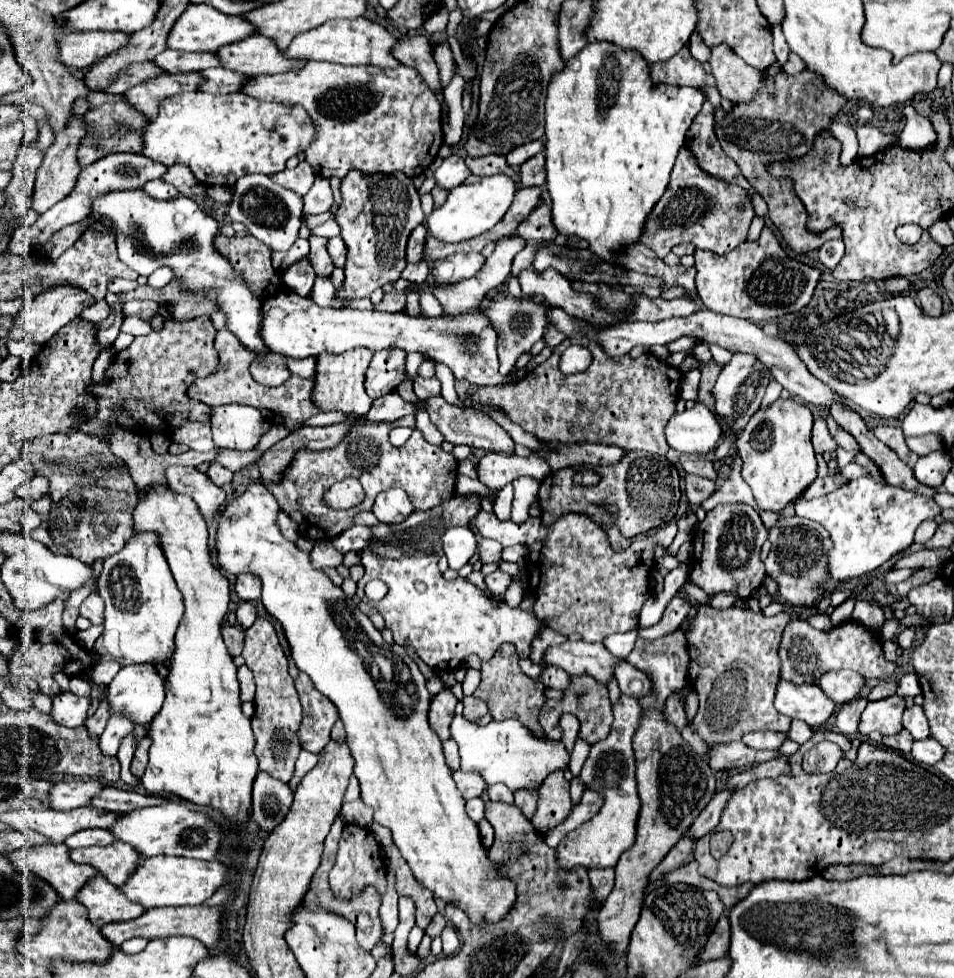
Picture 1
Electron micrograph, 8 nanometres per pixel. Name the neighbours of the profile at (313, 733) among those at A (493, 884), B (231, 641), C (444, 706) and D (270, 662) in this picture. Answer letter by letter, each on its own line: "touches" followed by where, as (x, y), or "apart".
A: touches (321, 693)
B: apart
C: apart
D: touches (301, 713)

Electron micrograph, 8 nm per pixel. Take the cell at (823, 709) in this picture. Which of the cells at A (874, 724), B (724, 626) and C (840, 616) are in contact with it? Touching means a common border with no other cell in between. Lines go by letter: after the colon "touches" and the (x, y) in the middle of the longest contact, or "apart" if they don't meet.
A: apart
B: touches (774, 705)
C: apart

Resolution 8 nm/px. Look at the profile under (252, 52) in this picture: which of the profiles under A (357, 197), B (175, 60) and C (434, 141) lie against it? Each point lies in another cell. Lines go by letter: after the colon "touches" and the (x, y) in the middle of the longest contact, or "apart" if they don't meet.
A: apart
B: touches (218, 58)
C: touches (276, 73)

